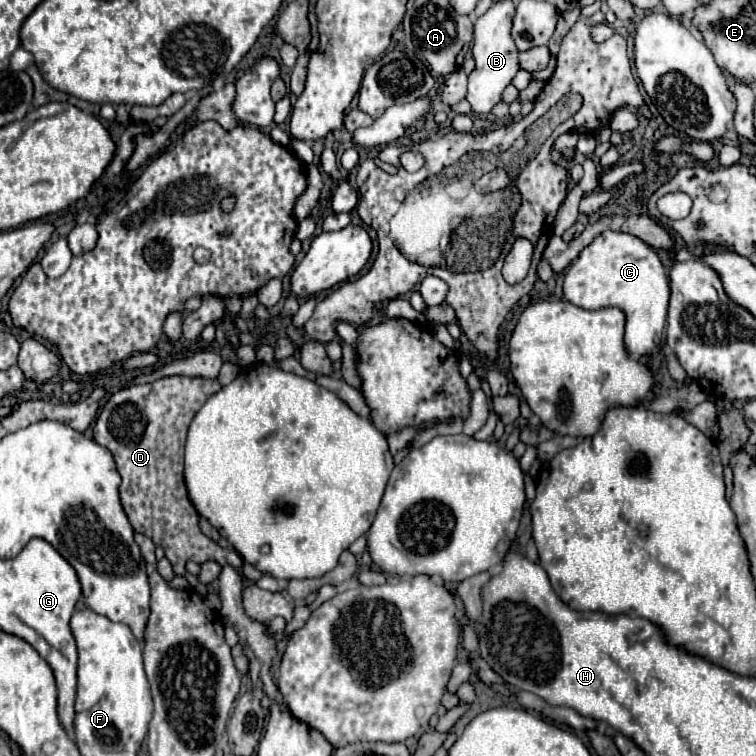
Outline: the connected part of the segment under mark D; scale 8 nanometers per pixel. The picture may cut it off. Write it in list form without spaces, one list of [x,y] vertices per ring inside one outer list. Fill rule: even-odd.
[[[169,376],[149,384],[131,384],[115,392],[97,416],[93,438],[97,444],[111,450],[117,472],[121,474],[121,504],[135,532],[149,536],[155,546],[165,550],[177,576],[185,576],[185,562],[197,552],[197,562],[225,562],[225,550],[203,536],[197,522],[199,514],[187,494],[169,490],[187,490],[183,480],[183,448],[189,424],[207,402],[209,396],[221,390],[217,380]]]

